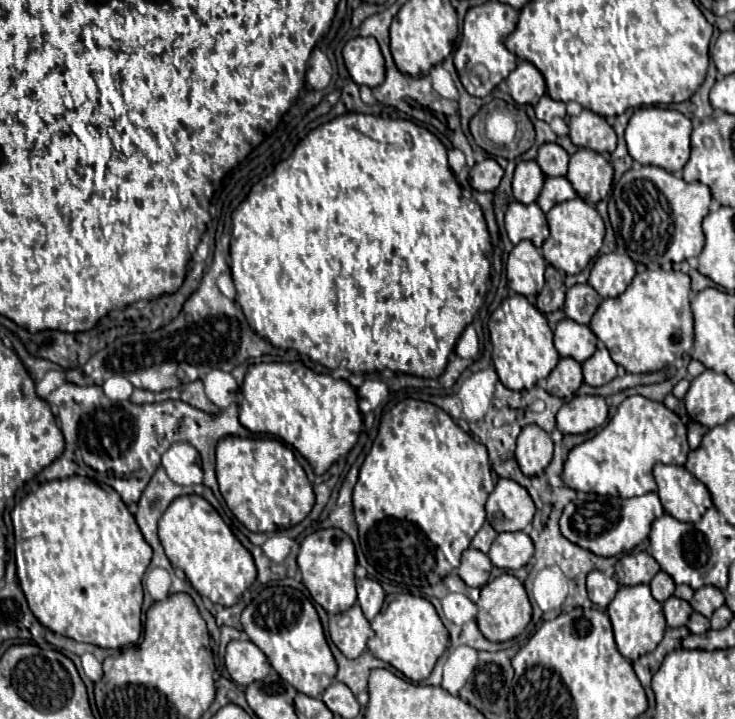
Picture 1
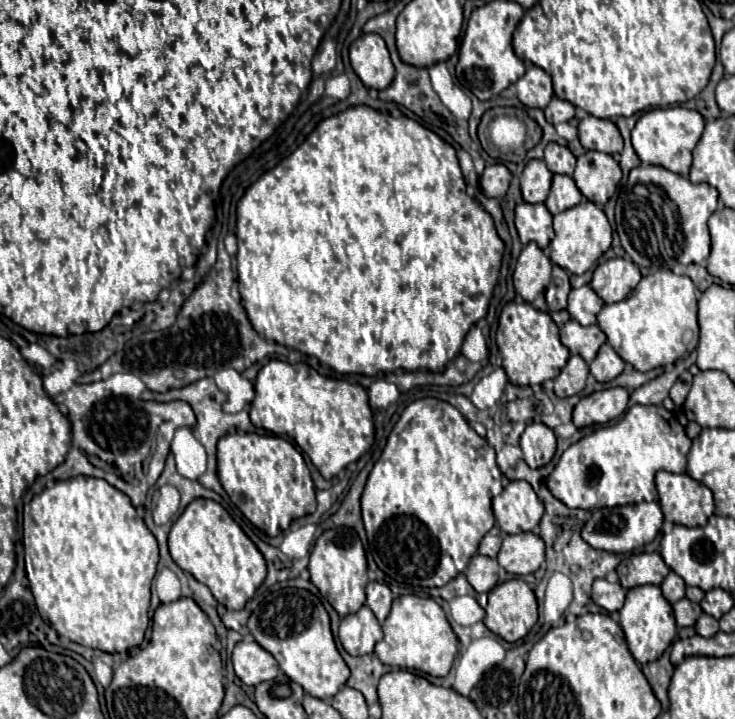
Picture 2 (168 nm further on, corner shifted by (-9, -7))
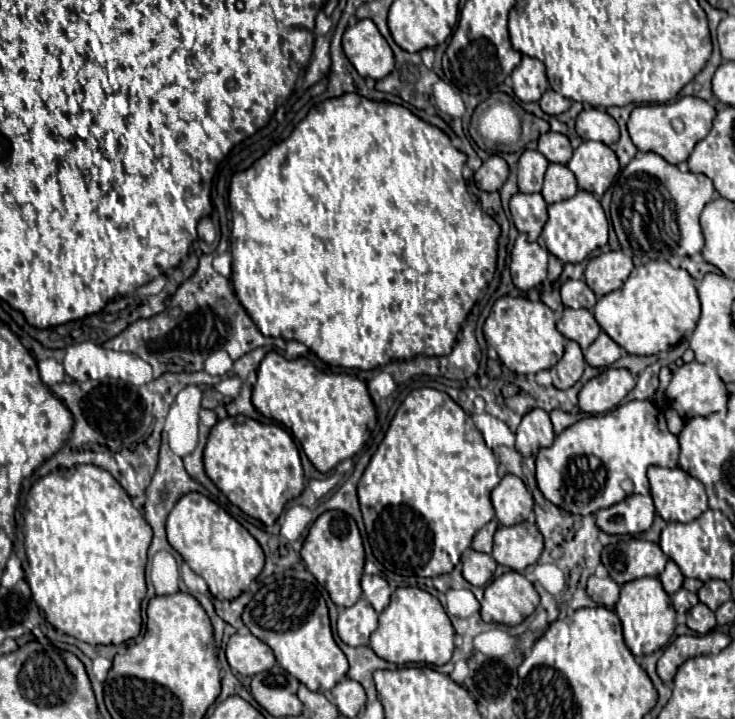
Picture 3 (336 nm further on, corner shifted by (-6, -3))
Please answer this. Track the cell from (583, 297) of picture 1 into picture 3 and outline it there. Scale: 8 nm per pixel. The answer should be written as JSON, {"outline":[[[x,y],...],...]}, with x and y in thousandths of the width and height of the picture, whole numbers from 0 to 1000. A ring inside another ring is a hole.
{"outline":[[[771,389],[763,398],[763,417],[771,428],[799,428],[804,431],[810,426],[810,409],[793,389]]]}

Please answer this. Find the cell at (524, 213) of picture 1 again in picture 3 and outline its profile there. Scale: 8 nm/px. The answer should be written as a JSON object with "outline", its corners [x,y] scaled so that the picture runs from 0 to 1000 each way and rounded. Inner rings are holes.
{"outline":[[[703,267],[693,281],[693,292],[703,320],[714,323],[717,334],[728,337],[744,309],[744,284],[739,273]]]}

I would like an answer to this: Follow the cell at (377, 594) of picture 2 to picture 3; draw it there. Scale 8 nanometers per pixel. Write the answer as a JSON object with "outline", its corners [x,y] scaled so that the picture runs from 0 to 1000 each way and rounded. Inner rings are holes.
{"outline":[[[497,798],[491,807],[494,815],[494,832],[505,837],[505,843],[518,851],[527,840],[529,840],[529,829],[532,829],[532,818],[527,812],[524,804],[518,801],[502,801]]]}

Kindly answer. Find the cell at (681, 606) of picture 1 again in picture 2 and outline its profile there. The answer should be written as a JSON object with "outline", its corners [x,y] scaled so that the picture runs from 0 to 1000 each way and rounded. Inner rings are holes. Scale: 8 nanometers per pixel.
{"outline":[[[928,832],[917,840],[917,857],[920,857],[920,868],[925,873],[931,871],[944,871],[950,857],[955,854],[955,846],[951,840],[939,837],[936,832]]]}

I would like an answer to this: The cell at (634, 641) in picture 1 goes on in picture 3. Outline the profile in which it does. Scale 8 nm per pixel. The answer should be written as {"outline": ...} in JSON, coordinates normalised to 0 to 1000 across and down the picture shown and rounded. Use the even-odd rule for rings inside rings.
{"outline":[[[869,804],[845,815],[845,832],[837,840],[837,851],[848,868],[850,896],[861,907],[861,912],[888,910],[902,901],[918,879],[918,846],[910,826],[902,821],[897,804]]]}

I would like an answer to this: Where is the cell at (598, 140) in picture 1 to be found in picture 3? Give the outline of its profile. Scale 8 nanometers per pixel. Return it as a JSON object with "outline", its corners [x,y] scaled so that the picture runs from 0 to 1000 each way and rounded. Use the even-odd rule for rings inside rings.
{"outline":[[[799,150],[785,161],[785,186],[793,195],[812,195],[831,203],[834,197],[839,197],[842,178],[837,164],[831,164],[823,153]]]}

